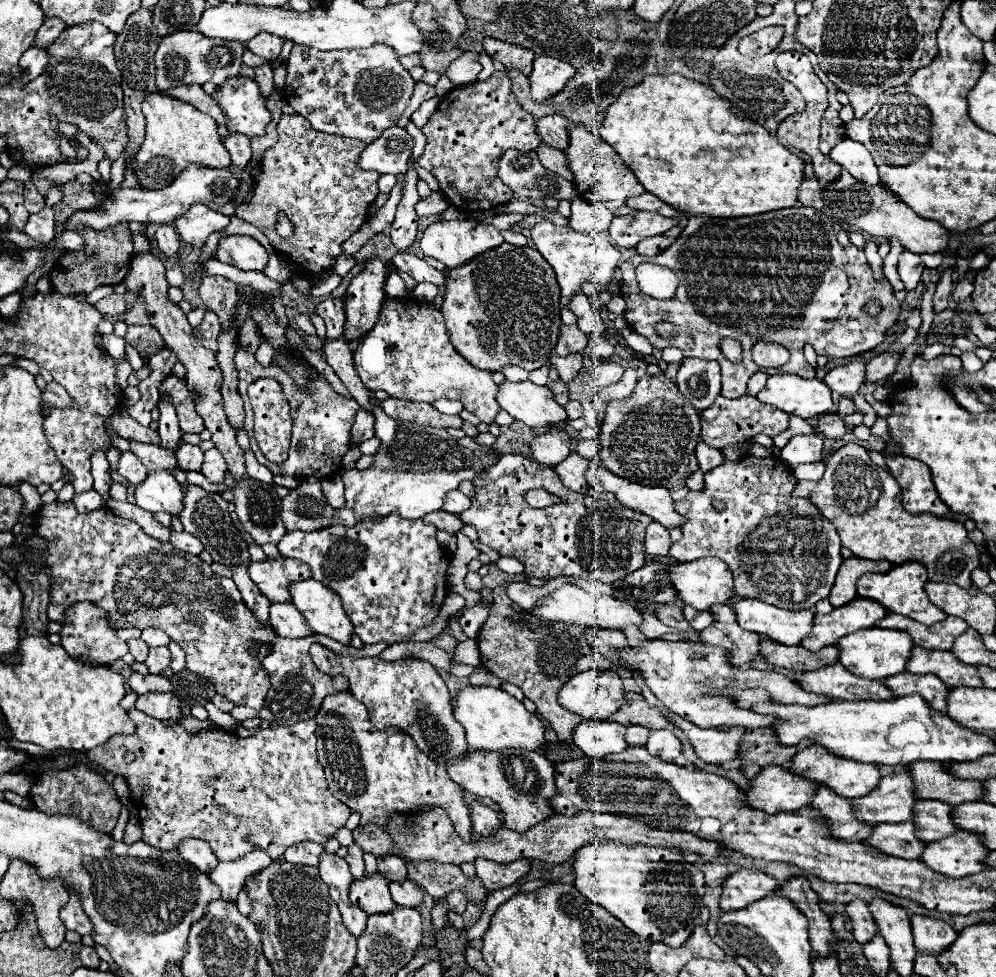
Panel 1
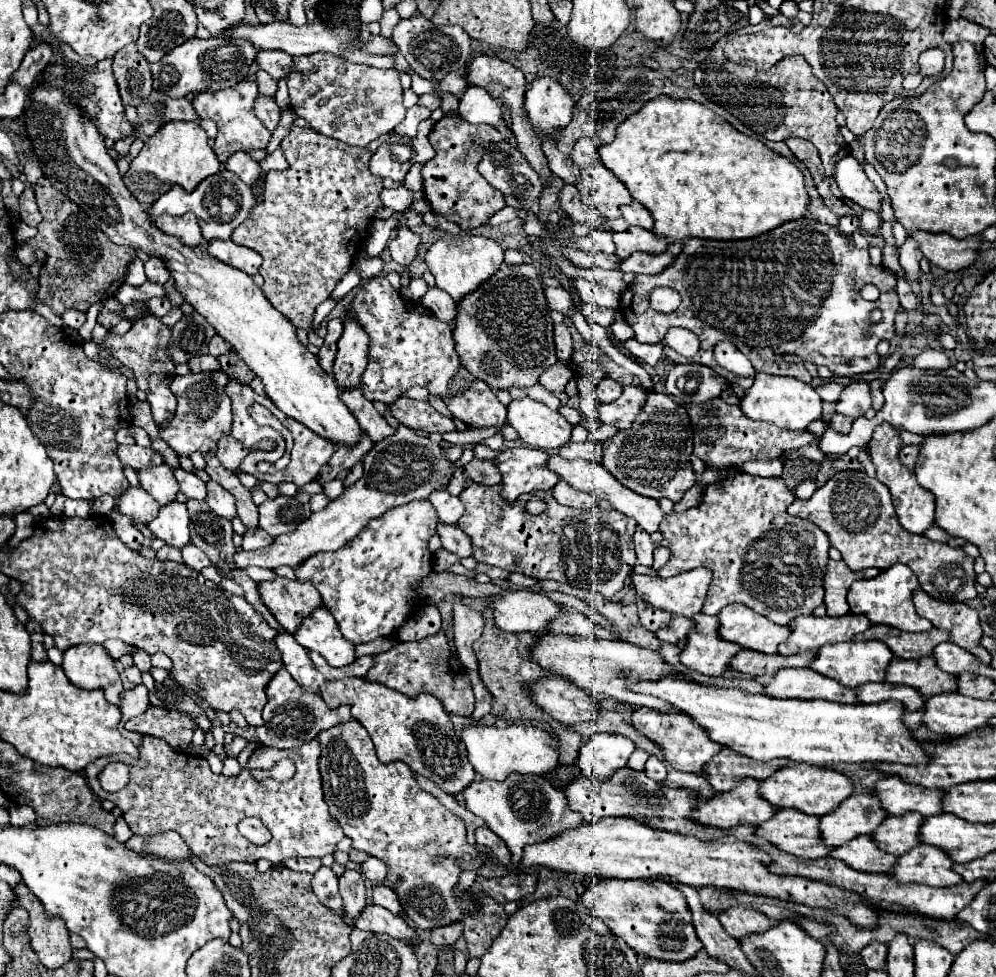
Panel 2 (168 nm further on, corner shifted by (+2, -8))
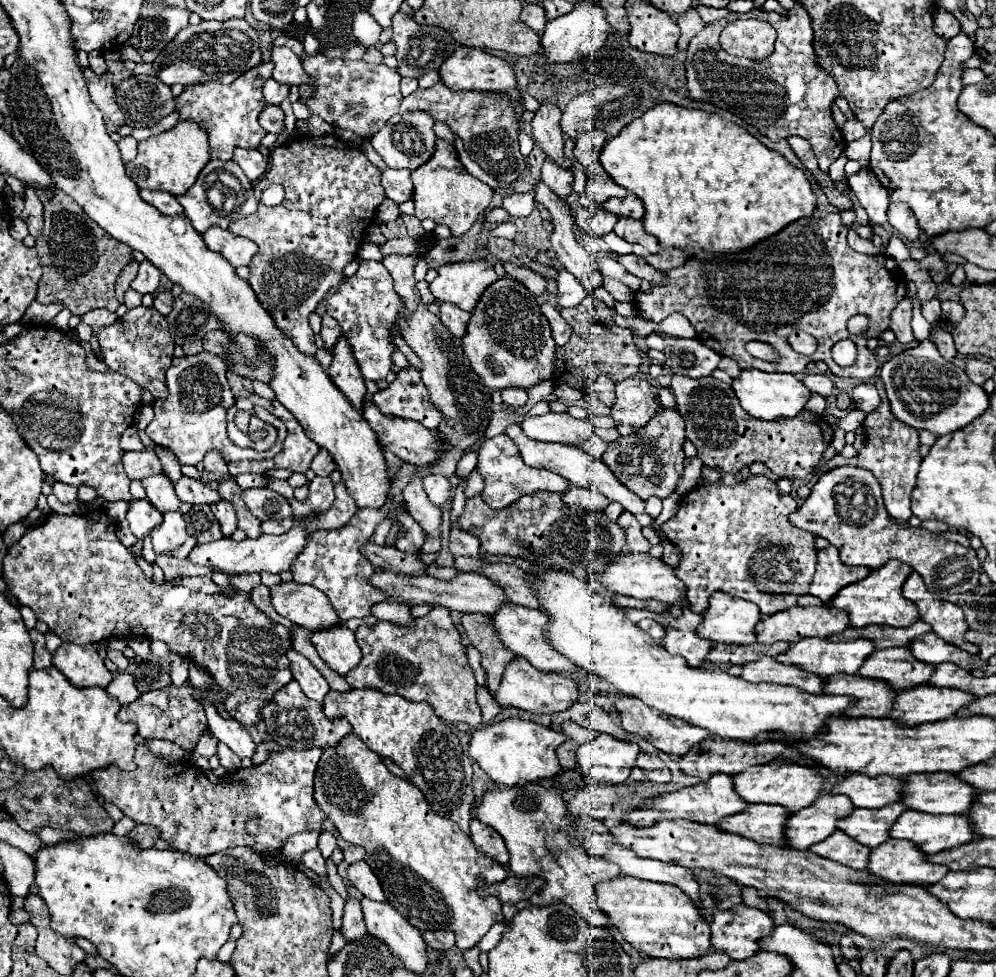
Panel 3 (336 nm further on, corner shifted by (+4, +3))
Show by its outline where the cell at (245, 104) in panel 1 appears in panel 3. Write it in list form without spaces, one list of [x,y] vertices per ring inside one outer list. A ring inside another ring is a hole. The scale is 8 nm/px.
[[[260,63],[256,69],[250,69],[248,73],[242,73],[234,83],[222,85],[216,81],[198,83],[192,87],[184,87],[184,91],[176,97],[176,111],[180,113],[180,121],[188,119],[198,123],[208,133],[208,145],[210,145],[210,159],[228,161],[232,159],[232,151],[236,147],[242,149],[258,149],[260,141],[264,139],[264,129],[260,129],[258,117],[262,109],[266,107],[262,85],[266,79],[272,77],[274,63]]]

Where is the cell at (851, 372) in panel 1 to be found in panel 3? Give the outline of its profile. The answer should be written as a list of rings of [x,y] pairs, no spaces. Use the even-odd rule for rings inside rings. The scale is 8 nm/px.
[[[804,375],[804,377],[802,377],[802,383],[804,383],[810,391],[820,393],[822,397],[830,397],[832,391],[834,391],[834,383],[830,381],[828,375]]]

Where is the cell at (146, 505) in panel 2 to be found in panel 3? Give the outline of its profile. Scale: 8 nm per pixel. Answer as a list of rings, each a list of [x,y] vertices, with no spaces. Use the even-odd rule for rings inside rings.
[[[130,501],[130,511],[126,515],[130,531],[142,541],[154,527],[162,523],[162,513],[148,505],[148,501]]]

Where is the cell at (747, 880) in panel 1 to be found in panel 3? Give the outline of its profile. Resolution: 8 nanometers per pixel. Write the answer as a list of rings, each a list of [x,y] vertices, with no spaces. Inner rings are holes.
[[[740,903],[734,909],[714,913],[714,917],[712,917],[712,947],[716,951],[724,951],[734,961],[744,961],[760,951],[760,947],[756,943],[760,939],[772,935],[772,929],[774,929],[774,923],[768,913]]]

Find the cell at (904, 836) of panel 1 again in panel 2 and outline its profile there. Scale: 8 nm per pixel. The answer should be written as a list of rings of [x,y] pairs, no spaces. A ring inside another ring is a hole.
[[[858,836],[856,840],[850,840],[850,844],[834,848],[830,856],[850,864],[860,872],[890,872],[898,862],[896,856],[882,852],[872,836]]]

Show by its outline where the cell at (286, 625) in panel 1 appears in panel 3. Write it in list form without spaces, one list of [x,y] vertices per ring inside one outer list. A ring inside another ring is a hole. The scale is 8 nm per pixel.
[[[288,651],[288,659],[290,659],[290,671],[292,671],[292,677],[300,683],[302,691],[318,701],[318,703],[324,703],[324,697],[326,693],[330,691],[326,679],[320,675],[320,671],[304,657],[300,655],[298,651]]]

